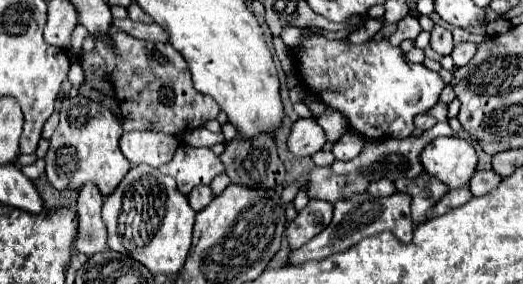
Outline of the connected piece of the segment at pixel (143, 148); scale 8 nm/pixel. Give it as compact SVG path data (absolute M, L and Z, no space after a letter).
M135 130L125 132L119 144L121 152L131 164L147 164L151 168L159 168L173 158L173 152L179 142L171 134Z

